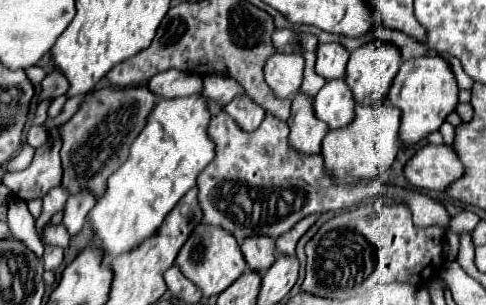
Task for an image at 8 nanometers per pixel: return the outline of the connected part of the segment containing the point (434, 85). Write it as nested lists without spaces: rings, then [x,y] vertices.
[[[426,53],[416,59],[408,59],[400,65],[398,75],[392,81],[392,87],[386,95],[390,105],[402,111],[400,125],[400,143],[410,145],[424,139],[428,133],[438,131],[446,115],[456,109],[458,103],[458,83],[450,63],[438,53]]]

